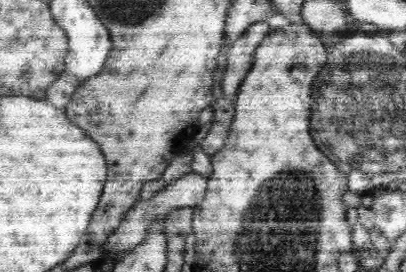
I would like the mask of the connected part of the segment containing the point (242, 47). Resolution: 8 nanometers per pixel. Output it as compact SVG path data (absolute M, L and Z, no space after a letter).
M267 18L261 19L249 27L244 35L241 35L243 39L237 39L233 43L233 47L229 47L227 69L225 69L225 77L221 83L221 91L227 100L235 102L240 86L251 72L255 49L262 39L265 39L265 35L269 35L270 31Z

